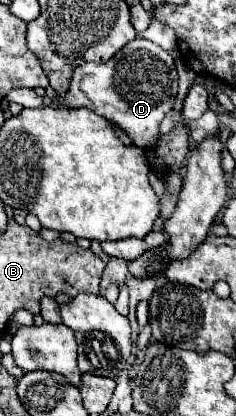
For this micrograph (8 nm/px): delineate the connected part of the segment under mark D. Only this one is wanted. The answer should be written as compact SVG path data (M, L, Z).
M134 38L132 42L128 42L122 50L118 50L108 62L104 64L94 64L94 62L84 62L80 66L74 68L72 80L70 80L70 90L66 94L56 94L54 90L50 90L50 86L46 88L46 96L60 108L90 108L92 112L100 114L102 118L114 122L116 126L120 126L136 146L140 146L142 150L152 150L160 138L160 122L166 114L172 112L174 108L174 100L178 94L178 72L174 66L174 58L164 52L158 44L150 42L150 40L142 40L142 38Z

